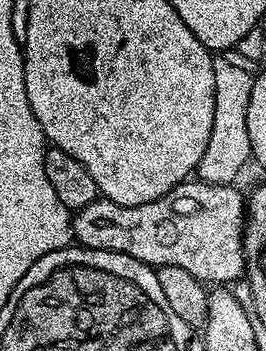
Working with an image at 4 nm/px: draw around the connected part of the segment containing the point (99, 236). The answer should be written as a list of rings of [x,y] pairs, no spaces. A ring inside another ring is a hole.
[[[190,179],[176,185],[167,195],[151,203],[135,207],[123,207],[106,199],[92,201],[87,207],[72,214],[72,240],[87,249],[106,249],[112,253],[131,255],[145,265],[183,267],[190,275],[195,275],[202,283],[237,283],[245,277],[245,219],[247,201],[237,190],[236,184],[212,185],[200,179]]]

